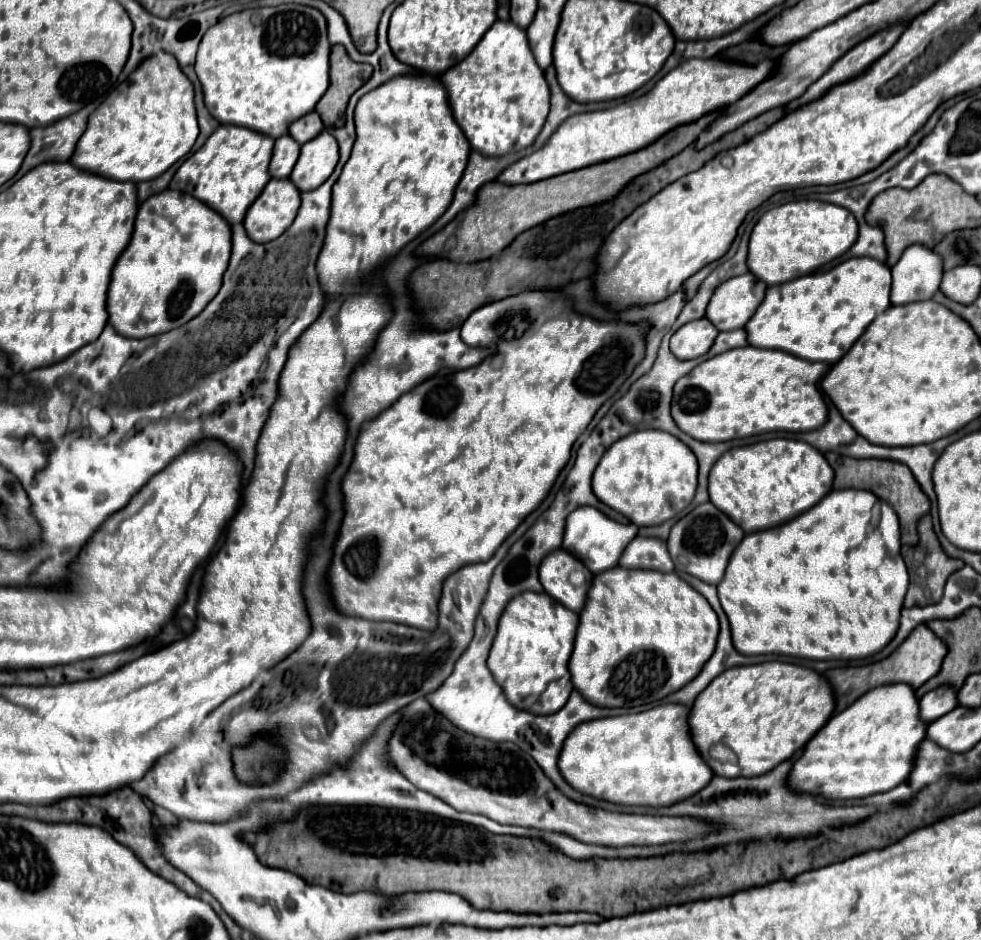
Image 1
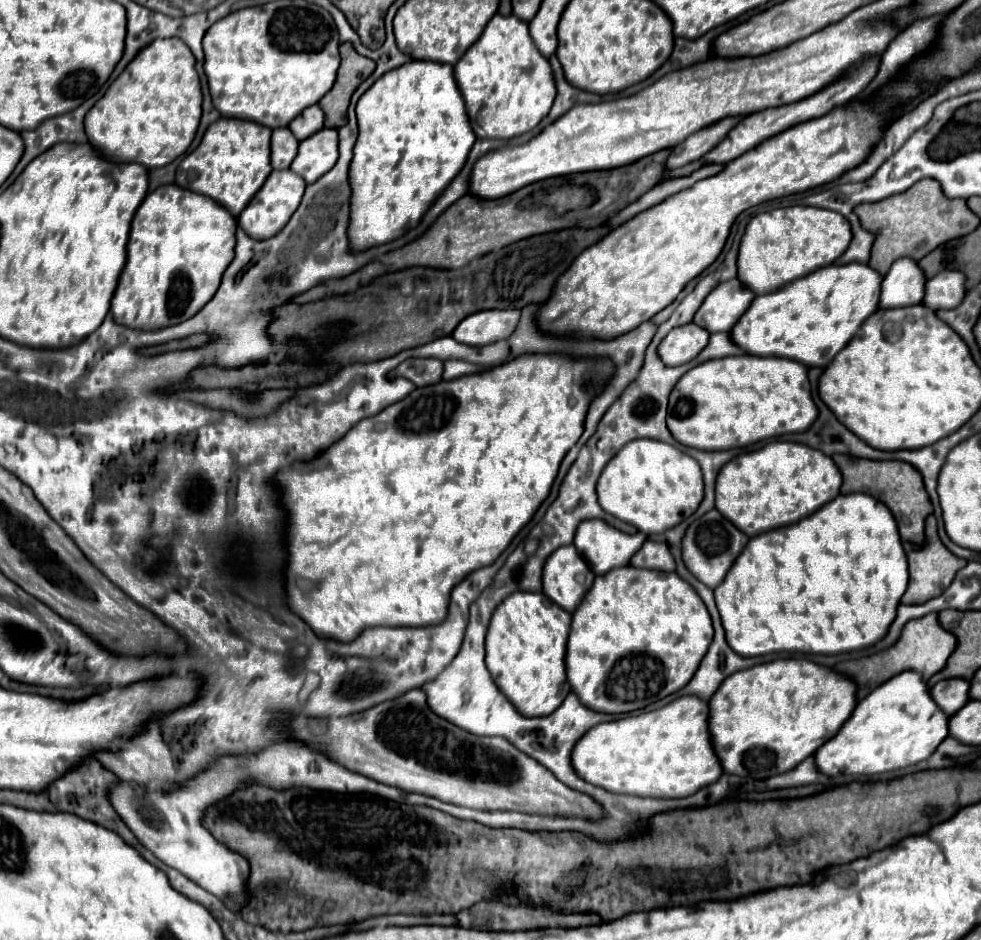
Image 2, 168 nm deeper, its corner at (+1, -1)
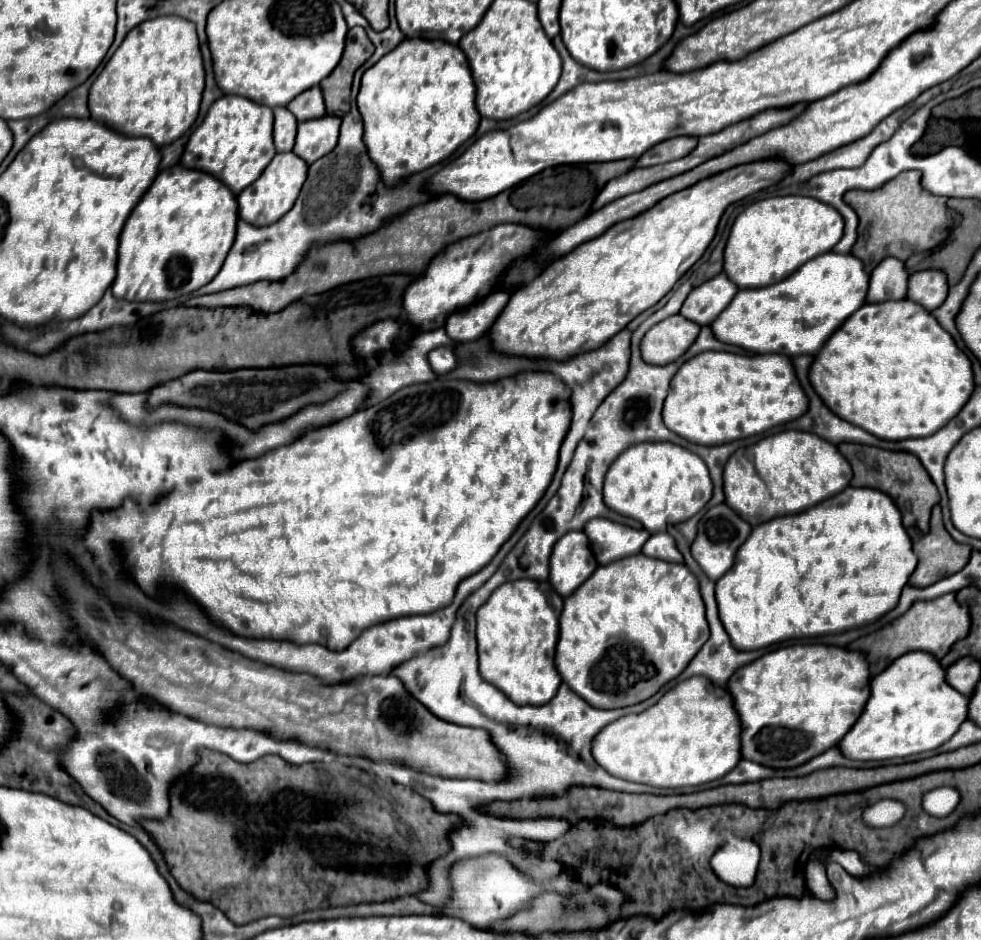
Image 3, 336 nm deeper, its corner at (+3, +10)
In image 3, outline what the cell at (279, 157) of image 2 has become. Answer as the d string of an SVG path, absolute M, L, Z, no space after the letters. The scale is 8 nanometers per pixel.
M275 107L275 125L273 125L273 141L277 153L287 153L295 145L297 135L297 119L287 111L287 107Z

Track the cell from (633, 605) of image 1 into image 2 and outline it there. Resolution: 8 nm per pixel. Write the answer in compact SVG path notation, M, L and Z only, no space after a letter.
M633 566L613 568L597 576L577 610L573 612L571 634L567 640L567 682L583 706L605 714L627 714L641 710L677 690L695 674L713 640L711 616L693 586L675 572L643 570Z

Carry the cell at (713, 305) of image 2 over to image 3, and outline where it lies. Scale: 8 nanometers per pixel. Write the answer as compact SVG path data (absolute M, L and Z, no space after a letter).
M719 273L717 277L691 291L681 307L681 315L695 321L697 325L711 325L731 303L737 291L739 287L725 273Z

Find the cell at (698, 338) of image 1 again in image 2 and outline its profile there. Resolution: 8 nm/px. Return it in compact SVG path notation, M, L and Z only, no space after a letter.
M685 324L673 328L657 348L665 366L679 366L691 362L709 342L709 332L697 324Z

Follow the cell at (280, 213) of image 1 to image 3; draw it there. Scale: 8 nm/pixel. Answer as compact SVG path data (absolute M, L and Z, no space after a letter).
M277 153L273 157L273 161L265 167L261 177L237 195L239 217L251 225L275 223L293 207L293 203L305 183L305 177L307 177L307 163L303 163L303 159L299 159L295 153Z

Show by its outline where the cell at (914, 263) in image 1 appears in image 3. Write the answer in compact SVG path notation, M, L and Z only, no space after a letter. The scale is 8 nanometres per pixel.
M885 257L871 273L869 303L881 303L887 299L903 299L907 295L909 273L905 263L897 257Z

